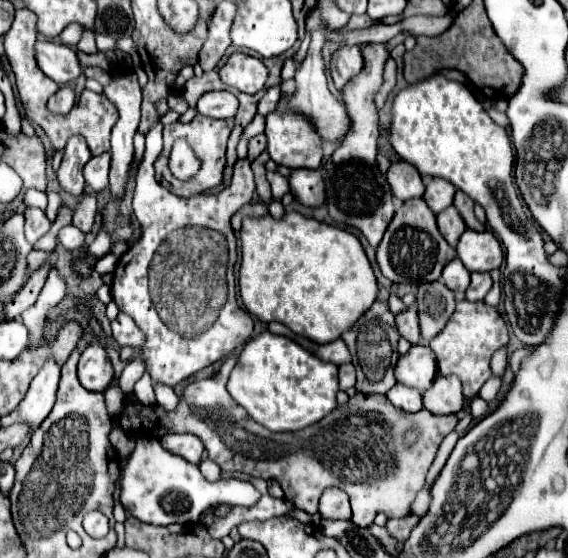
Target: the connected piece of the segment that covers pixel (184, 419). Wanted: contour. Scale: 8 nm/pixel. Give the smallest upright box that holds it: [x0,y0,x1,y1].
[120,357,458,527]

